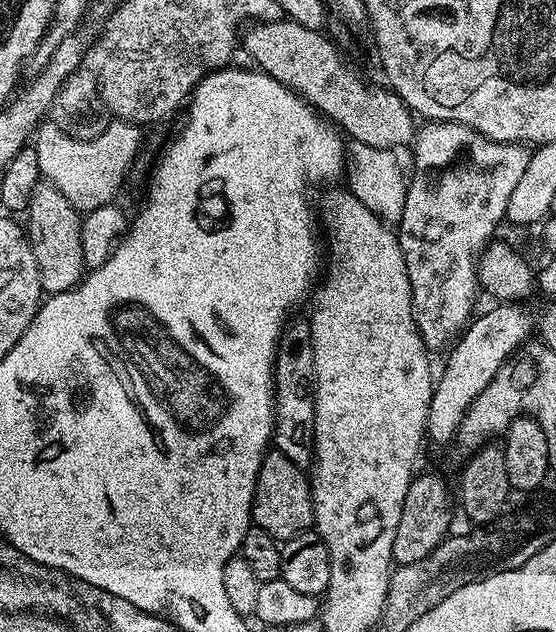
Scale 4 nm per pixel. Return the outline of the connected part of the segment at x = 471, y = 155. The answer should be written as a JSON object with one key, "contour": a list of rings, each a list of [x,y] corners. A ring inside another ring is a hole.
{"contour":[[[455,121],[419,124],[413,149],[414,177],[412,173],[406,186],[404,215],[396,223],[398,242],[404,251],[404,267],[408,267],[414,318],[422,341],[427,350],[446,351],[462,336],[463,329],[472,320],[474,300],[480,294],[478,256],[497,234],[494,232],[498,224],[503,224],[508,195],[512,195],[512,187],[516,187],[517,181],[524,176],[531,150],[521,143],[493,141]]]}

